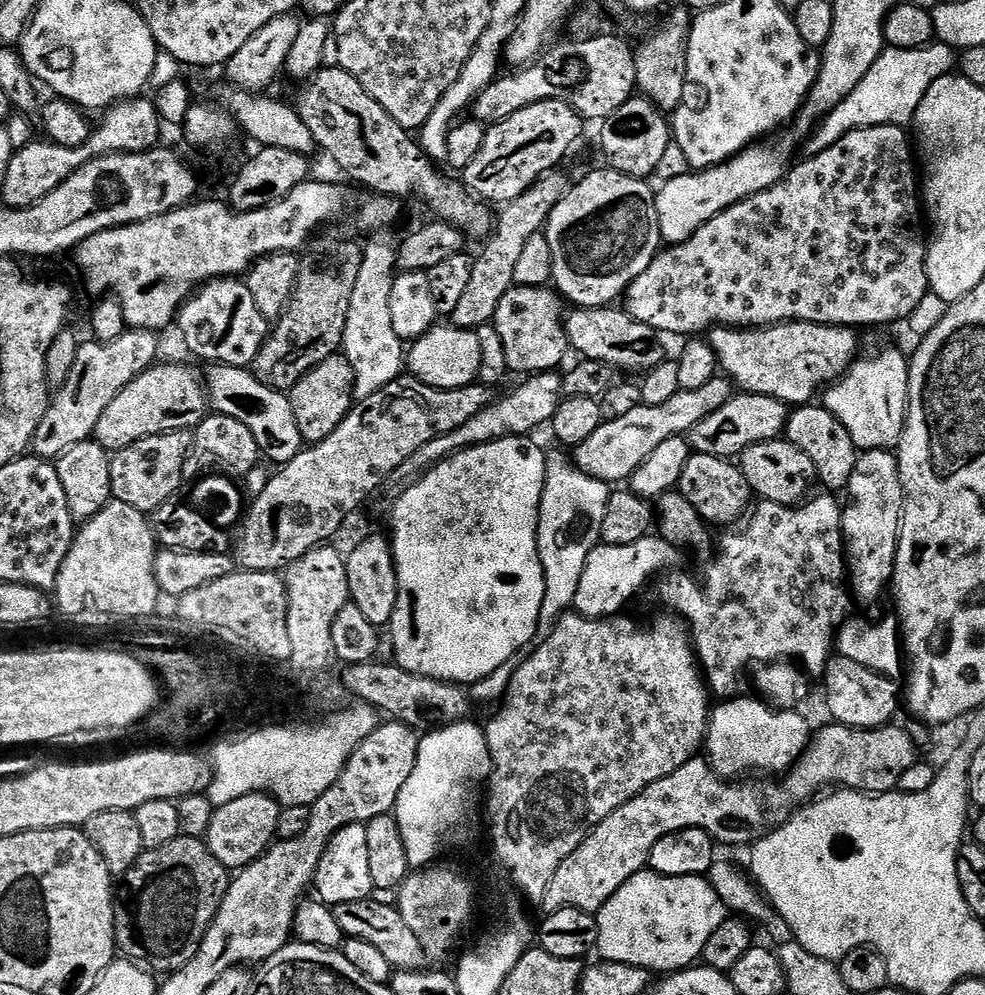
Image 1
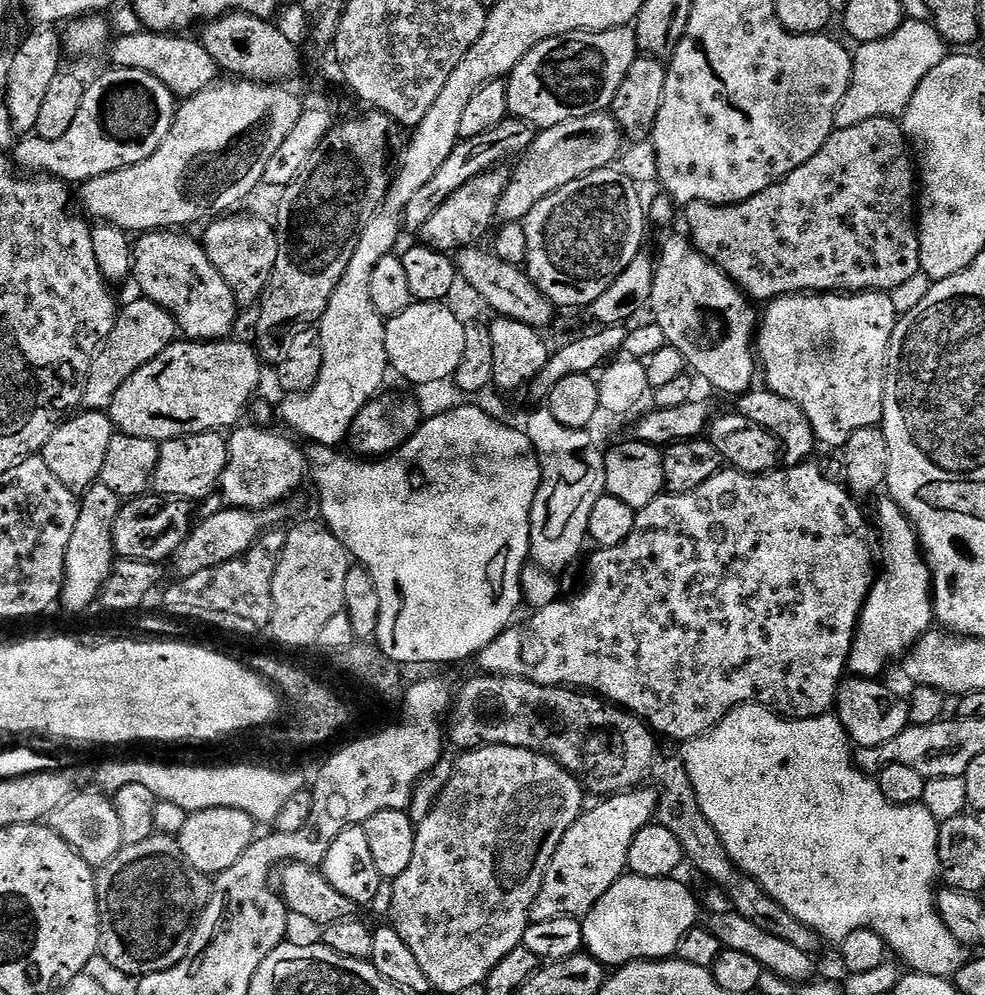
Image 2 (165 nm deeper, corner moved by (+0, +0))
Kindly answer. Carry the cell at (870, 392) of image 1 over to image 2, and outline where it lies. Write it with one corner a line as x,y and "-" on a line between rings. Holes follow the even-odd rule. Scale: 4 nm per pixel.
862,292
859,294
815,293
782,296
771,301
763,312
757,333
757,355
764,373
766,372
767,389
779,394
780,397
794,402
807,417
815,431
817,441
828,446
842,448
858,429
877,427
883,421
884,415
884,379
887,376
887,359
889,342
892,340
893,330
896,329
898,313
894,310
894,302
889,293

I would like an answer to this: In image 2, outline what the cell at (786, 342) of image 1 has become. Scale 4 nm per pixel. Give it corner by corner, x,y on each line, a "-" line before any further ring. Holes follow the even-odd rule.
687,235
684,236
666,237
660,256
658,252
655,257
656,273
650,312
656,315
653,316
654,323
662,328
667,343
684,355
685,365
690,366
697,377
700,375
710,387
739,398
753,391
756,370
758,374
758,355
754,347
757,343
758,312
756,314
752,309
753,301
736,287
736,283
717,264
707,260

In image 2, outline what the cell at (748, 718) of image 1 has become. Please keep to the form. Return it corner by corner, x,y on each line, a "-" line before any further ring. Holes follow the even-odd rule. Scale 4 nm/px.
741,704
740,707
727,712
709,732
687,741
683,748
682,771
690,778
690,782
694,786
694,794
698,806
702,806
702,814
706,814
710,826
714,826
714,830
718,830
718,838
722,838
722,846
726,850
726,854
740,871
747,876
752,876
782,907
790,910
790,914
794,914
794,918
798,918
806,926
810,926
825,941
839,942
850,934
854,934
854,930
869,928
882,937
884,943
888,945
891,955
901,965
909,964
907,967
911,971
945,978
955,977
956,971
963,966
966,959
966,948
965,945
958,942
958,938
954,938
954,934
950,934
950,930
946,928
946,922
942,922
940,912
936,908
936,893
940,875
940,863
938,862
940,824
922,802
895,804
884,797
879,783
869,773
863,772
856,766
854,745
848,739
848,731
835,715
790,720
760,704

